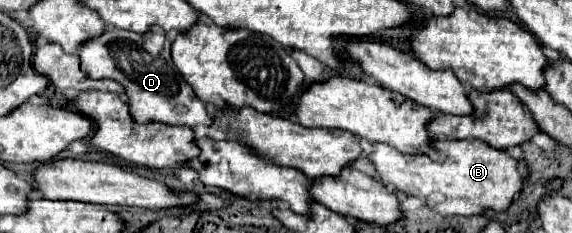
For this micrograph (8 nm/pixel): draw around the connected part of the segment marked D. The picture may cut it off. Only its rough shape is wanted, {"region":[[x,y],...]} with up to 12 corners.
{"region":[[109,28],[79,50],[127,90],[139,122],[211,126],[165,34]]}

